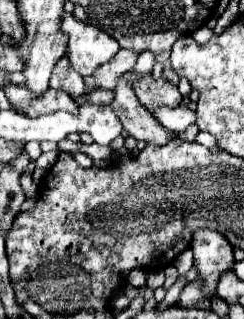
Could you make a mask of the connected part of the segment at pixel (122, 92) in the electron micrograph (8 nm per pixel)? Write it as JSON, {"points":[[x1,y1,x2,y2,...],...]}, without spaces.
{"points":[[126,76,118,78,118,84,114,88,114,100,110,102,110,106,114,108,114,112,122,120,124,130,130,136,134,136,136,140,152,142,152,144,158,144,158,146,172,140,172,132,162,128,154,120,154,116,146,108,142,108,132,86,126,82]]}

